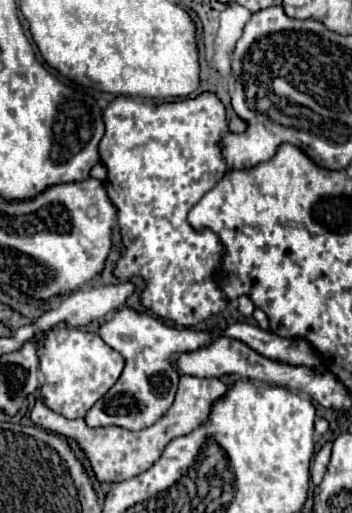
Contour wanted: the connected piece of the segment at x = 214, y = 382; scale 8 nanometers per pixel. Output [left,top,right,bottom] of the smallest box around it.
[31,374,227,482]

